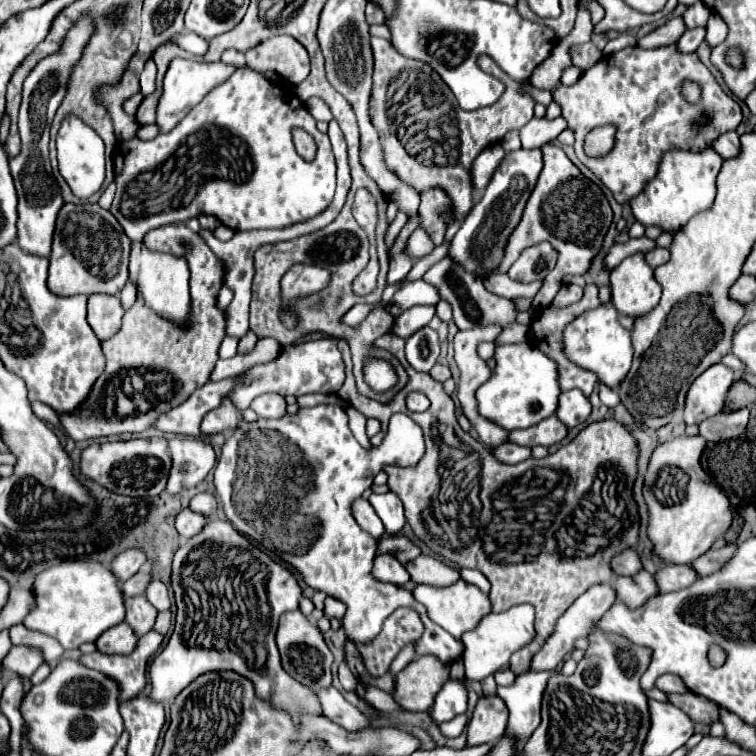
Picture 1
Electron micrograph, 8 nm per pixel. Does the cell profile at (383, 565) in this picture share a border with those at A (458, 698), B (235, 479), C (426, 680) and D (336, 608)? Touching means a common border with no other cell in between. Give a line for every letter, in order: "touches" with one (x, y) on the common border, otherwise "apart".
A: apart
B: touches (380, 579)
C: apart
D: apart

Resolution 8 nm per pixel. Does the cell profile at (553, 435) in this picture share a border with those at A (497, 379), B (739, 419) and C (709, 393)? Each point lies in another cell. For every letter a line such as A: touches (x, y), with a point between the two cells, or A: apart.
A: touches (532, 425)
B: apart
C: apart

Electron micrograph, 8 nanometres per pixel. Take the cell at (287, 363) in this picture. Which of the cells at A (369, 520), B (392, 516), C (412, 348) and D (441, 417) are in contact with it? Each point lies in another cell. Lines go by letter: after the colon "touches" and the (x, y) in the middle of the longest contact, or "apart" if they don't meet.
A: apart
B: apart
C: apart
D: touches (344, 366)

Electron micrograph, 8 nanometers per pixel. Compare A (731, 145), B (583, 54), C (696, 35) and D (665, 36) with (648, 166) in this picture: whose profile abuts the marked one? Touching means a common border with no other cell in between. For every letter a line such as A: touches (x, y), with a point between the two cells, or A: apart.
A: touches (721, 135)
B: touches (593, 65)
C: touches (683, 51)
D: touches (655, 47)

